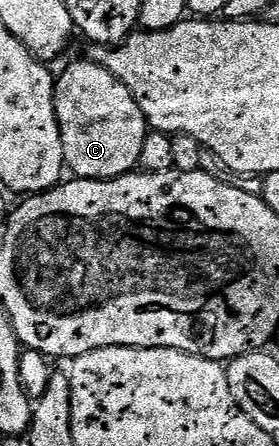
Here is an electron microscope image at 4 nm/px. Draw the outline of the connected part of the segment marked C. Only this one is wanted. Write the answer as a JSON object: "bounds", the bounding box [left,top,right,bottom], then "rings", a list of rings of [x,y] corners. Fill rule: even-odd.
{"bounds":[53,60,147,178],"rings":[[[82,60],[73,62],[62,74],[58,73],[53,88],[57,123],[61,129],[65,164],[78,178],[118,178],[120,174],[130,173],[140,163],[143,140],[147,133],[147,123],[135,96],[131,96],[124,84],[107,68],[98,62]]]}

